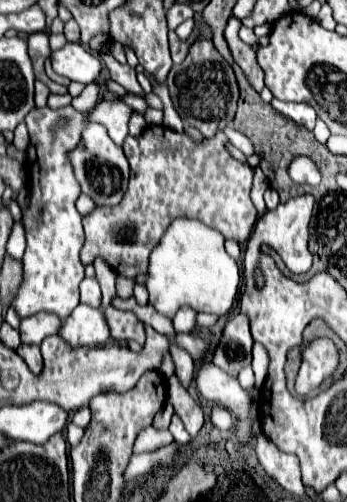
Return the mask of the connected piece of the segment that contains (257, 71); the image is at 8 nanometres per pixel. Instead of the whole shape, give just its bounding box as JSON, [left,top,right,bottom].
[225,17,263,89]

